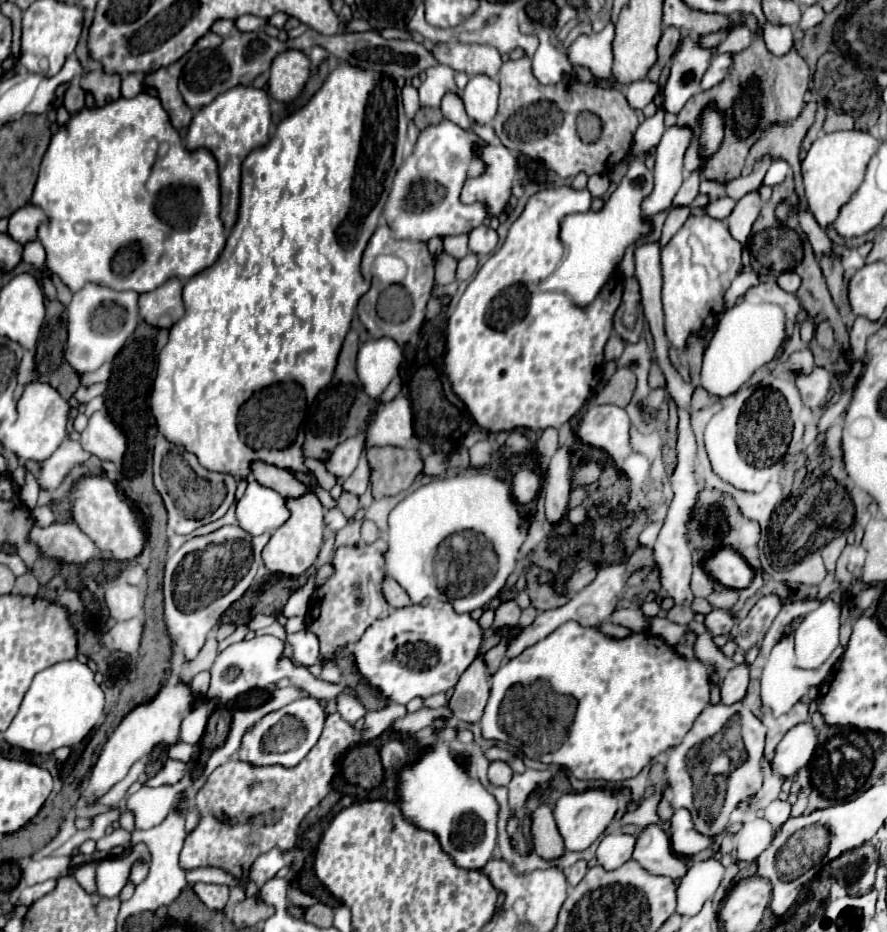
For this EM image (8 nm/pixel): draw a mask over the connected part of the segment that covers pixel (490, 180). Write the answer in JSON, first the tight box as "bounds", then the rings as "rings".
{"bounds":[461,146,517,216],"rings":[[[485,146],[479,156],[487,162],[487,170],[479,178],[465,182],[461,200],[481,200],[487,204],[489,216],[499,216],[509,204],[517,162],[505,146]]]}

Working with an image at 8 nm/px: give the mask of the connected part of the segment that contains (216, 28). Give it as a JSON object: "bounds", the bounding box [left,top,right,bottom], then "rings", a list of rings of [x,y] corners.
{"bounds":[211,20,235,38],"rings":[[[217,20],[217,22],[213,24],[211,32],[215,32],[215,34],[221,36],[221,38],[225,38],[225,36],[229,36],[229,34],[233,32],[233,28],[235,28],[235,20]]]}

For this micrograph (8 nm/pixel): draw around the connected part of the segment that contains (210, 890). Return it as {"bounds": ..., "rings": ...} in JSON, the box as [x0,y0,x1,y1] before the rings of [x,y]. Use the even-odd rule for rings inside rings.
{"bounds":[193,882,229,910],"rings":[[[197,882],[197,884],[193,886],[193,890],[195,890],[195,894],[199,896],[199,900],[201,900],[207,908],[225,910],[227,904],[229,904],[229,886]]]}

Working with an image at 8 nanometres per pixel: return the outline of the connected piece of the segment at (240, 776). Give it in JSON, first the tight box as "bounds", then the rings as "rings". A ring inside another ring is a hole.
{"bounds":[181,714,361,878],"rings":[[[331,714],[325,720],[323,734],[301,764],[285,768],[255,766],[239,758],[231,758],[221,764],[197,792],[195,804],[201,814],[199,826],[187,834],[181,850],[181,866],[185,870],[213,866],[223,868],[235,878],[249,874],[251,864],[263,852],[271,848],[293,850],[297,842],[297,828],[311,808],[315,808],[331,788],[331,778],[337,772],[337,756],[345,748],[355,746],[361,740],[361,732],[345,722],[339,714]]]}

